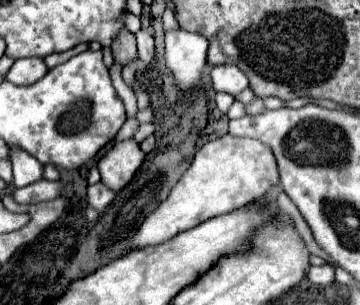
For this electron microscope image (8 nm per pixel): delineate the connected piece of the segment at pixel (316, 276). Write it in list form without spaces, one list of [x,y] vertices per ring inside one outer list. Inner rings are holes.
[[[330,264],[312,266],[312,268],[308,270],[308,280],[310,280],[314,286],[332,284],[332,282],[334,282],[334,268],[332,268]]]

